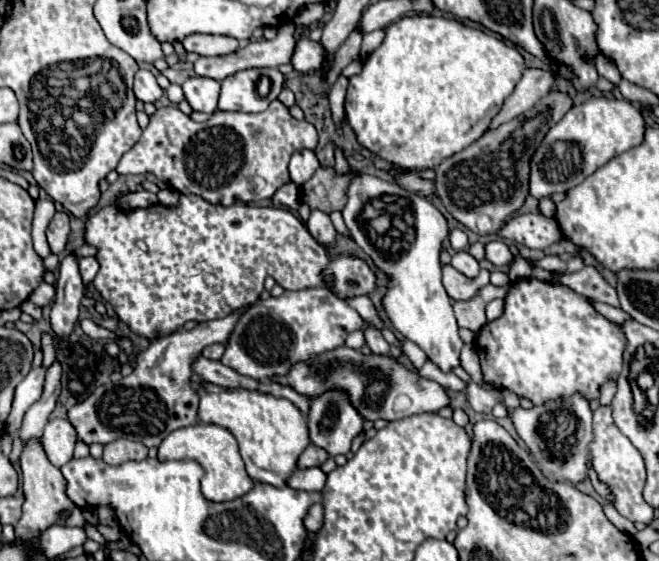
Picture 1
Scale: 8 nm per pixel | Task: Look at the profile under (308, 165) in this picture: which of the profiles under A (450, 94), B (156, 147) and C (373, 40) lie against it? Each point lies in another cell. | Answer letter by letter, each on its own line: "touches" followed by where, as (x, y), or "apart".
A: apart
B: touches (291, 156)
C: apart

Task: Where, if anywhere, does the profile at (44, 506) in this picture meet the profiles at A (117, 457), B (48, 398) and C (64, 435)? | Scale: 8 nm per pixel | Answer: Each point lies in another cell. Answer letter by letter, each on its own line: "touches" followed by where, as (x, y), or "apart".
A: apart
B: touches (31, 437)
C: touches (47, 455)

